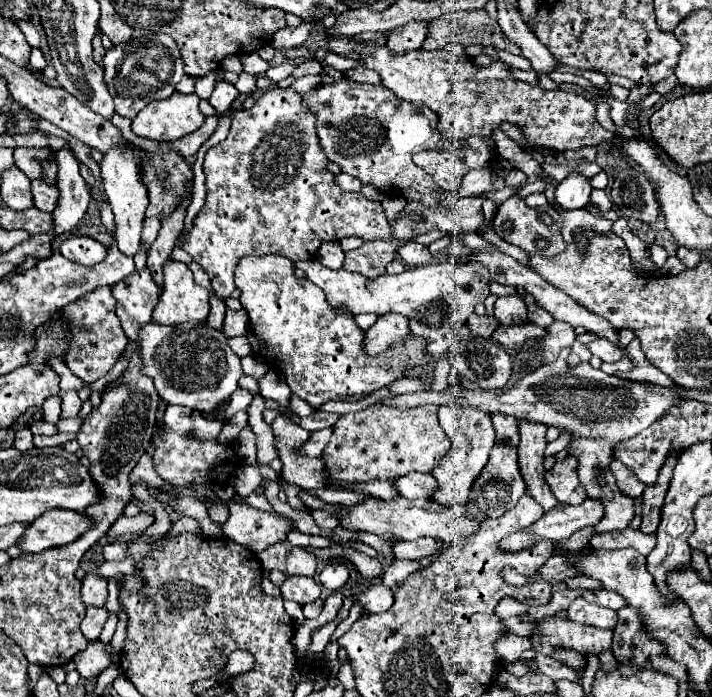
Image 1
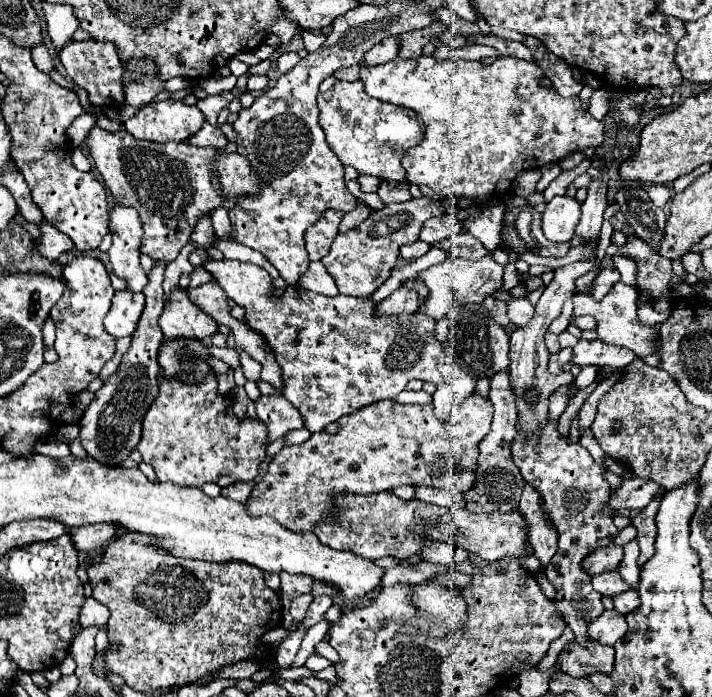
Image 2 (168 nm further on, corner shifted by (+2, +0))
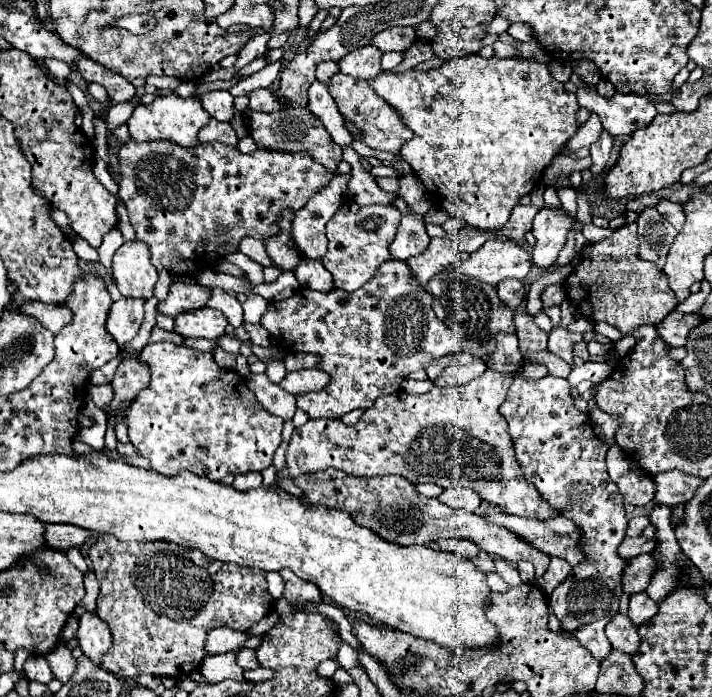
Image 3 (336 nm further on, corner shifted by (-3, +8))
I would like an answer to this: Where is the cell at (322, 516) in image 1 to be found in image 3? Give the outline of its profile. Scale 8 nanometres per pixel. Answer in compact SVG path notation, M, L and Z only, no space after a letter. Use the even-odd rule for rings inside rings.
M488 368L466 386L432 388L422 396L410 396L402 390L380 396L352 426L346 426L342 420L308 420L294 430L286 450L286 466L278 472L272 488L280 490L278 482L282 478L296 478L326 468L338 468L358 478L398 474L414 484L434 482L442 488L472 488L482 500L502 506L508 514L538 520L554 518L556 510L526 482L514 458L506 420L500 414L510 384L512 378Z

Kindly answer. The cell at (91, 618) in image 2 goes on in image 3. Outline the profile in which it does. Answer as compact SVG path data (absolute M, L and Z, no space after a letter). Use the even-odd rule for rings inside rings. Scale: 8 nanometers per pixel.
M86 612L80 618L80 628L78 628L76 636L80 640L82 652L88 658L92 658L96 664L100 664L104 650L108 650L108 646L112 644L108 624L104 620L100 620L96 612Z

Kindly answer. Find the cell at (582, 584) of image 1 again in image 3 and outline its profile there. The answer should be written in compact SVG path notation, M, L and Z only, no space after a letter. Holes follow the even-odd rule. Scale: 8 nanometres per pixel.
M642 554L642 556L634 556L632 560L628 560L624 572L622 572L622 584L624 584L624 592L626 594L634 594L644 590L644 586L648 586L648 578L654 570L654 562L650 554Z

